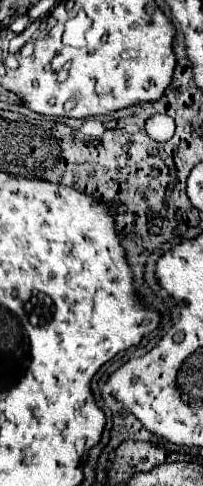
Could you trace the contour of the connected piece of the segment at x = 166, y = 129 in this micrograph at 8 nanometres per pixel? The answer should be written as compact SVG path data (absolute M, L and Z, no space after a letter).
M155 113L145 121L145 131L153 141L169 141L175 133L175 121L169 115L163 113Z

